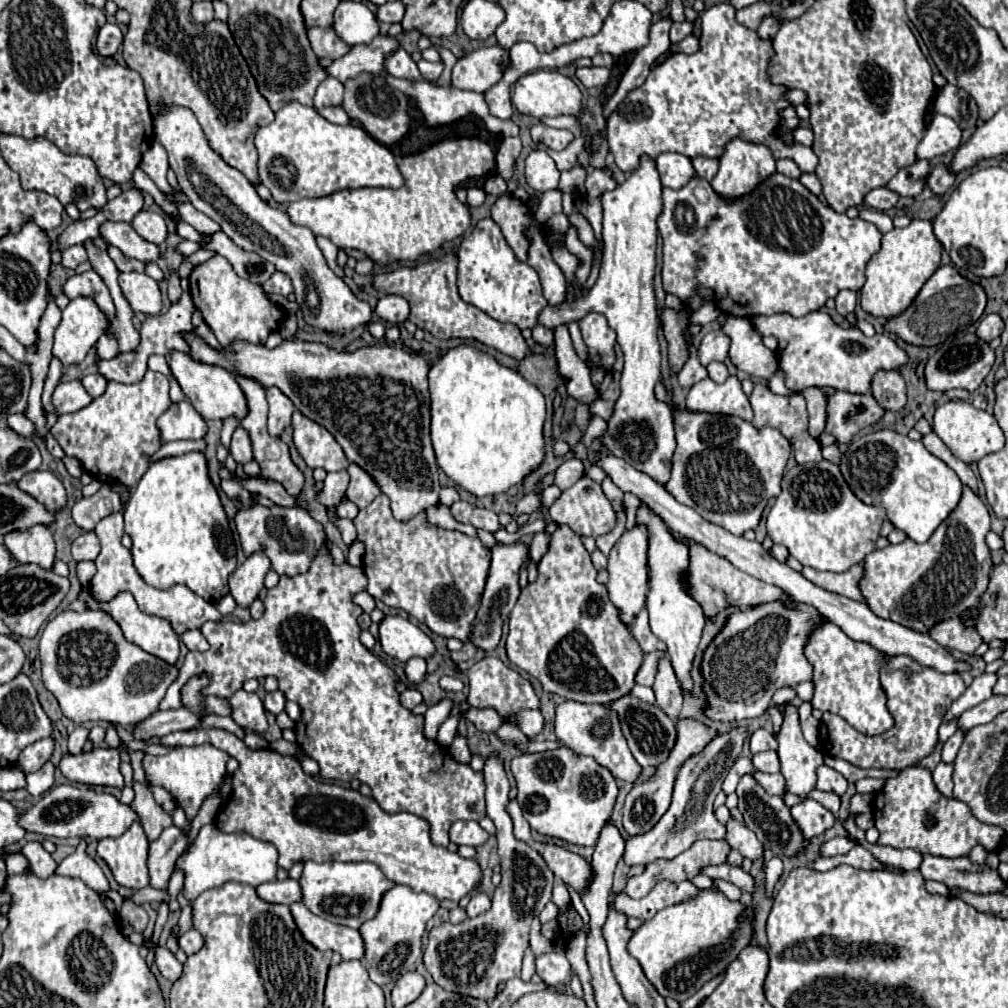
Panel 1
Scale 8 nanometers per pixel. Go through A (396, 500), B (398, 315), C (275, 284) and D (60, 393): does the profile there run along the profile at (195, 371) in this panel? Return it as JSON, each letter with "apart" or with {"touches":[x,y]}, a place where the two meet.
{"A":{"touches":[209,363]},"B":"apart","C":"apart","D":"apart"}

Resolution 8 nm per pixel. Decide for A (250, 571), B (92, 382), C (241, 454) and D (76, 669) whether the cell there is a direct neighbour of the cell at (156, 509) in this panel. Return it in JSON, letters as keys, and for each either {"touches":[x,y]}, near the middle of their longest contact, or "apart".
{"A":{"touches":[227,579]},"B":"apart","C":"apart","D":"apart"}

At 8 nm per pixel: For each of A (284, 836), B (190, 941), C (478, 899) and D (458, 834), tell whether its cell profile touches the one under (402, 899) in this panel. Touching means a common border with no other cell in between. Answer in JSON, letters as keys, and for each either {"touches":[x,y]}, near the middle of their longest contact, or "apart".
{"A":{"touches":[419,891]},"B":"apart","C":"apart","D":"apart"}

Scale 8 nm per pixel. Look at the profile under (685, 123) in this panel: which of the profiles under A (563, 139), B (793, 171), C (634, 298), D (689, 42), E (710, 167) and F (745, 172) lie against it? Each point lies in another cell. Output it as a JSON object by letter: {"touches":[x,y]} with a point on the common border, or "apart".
{"A":"apart","B":{"touches":[793,161]},"C":{"touches":[640,161]},"D":{"touches":[688,53]},"E":{"touches":[705,157]},"F":{"touches":[751,143]}}

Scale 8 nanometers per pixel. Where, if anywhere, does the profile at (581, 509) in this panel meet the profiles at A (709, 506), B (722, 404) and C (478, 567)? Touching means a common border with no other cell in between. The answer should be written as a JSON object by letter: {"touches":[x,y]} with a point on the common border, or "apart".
{"A":"apart","B":"apart","C":"apart"}

